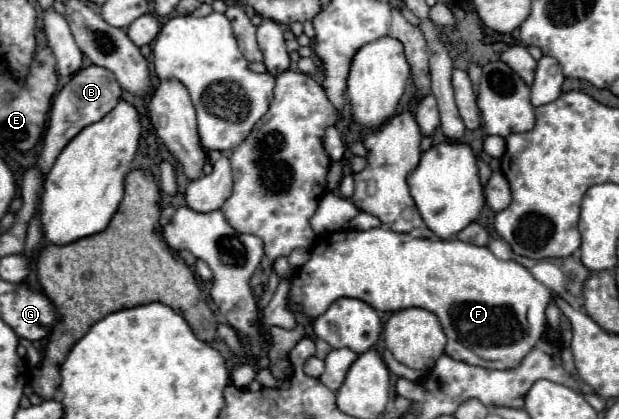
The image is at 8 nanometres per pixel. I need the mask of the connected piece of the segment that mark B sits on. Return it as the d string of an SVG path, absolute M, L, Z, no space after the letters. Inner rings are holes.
M89 65L85 69L81 69L79 73L73 75L73 79L57 93L57 97L53 99L51 105L51 113L49 113L49 133L45 133L45 143L43 143L43 153L37 161L37 165L41 167L43 175L49 173L49 169L53 167L53 161L57 159L57 155L61 153L61 149L87 125L101 121L121 99L121 85L117 83L117 79L113 77L111 71L99 67L99 65Z

